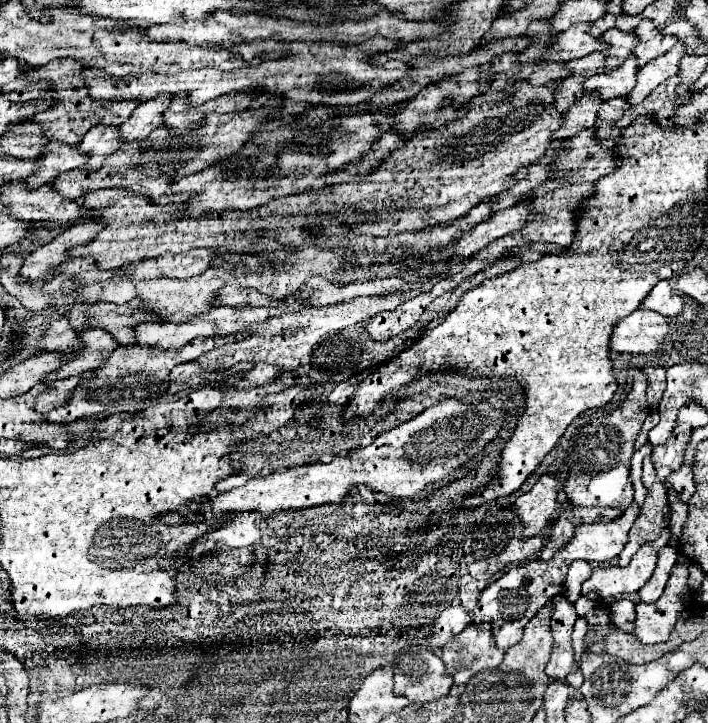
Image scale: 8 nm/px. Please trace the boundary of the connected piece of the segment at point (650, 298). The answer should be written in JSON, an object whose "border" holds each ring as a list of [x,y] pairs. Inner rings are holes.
{"border":[[[661,280],[643,298],[643,302],[641,302],[639,308],[659,312],[661,316],[677,316],[683,310],[683,300],[673,290],[673,286],[669,284],[669,280]]]}

